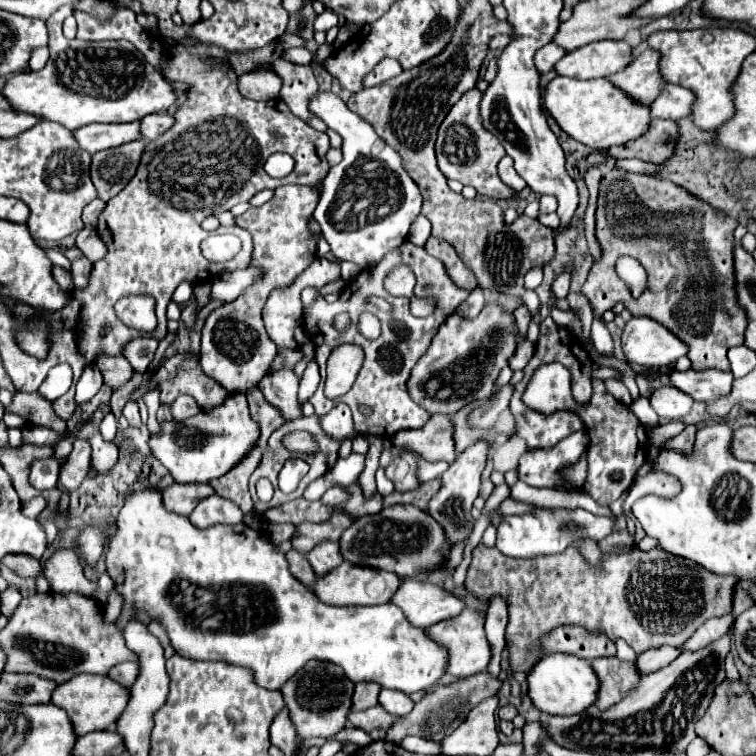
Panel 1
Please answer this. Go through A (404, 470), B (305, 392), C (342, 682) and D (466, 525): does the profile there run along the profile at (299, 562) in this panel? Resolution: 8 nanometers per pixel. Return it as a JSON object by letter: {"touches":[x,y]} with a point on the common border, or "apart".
{"A":"apart","B":"apart","C":"apart","D":"apart"}

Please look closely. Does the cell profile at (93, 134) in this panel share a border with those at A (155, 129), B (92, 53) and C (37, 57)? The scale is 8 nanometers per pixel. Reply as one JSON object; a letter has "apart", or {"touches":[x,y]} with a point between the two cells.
{"A":{"touches":[140,129]},"B":{"touches":[80,127]},"C":"apart"}

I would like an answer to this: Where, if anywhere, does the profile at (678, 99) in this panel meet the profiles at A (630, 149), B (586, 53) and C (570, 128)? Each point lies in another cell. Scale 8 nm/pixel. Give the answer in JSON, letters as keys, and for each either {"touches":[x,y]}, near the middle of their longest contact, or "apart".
{"A":{"touches":[665,119]},"B":"apart","C":{"touches":[650,111]}}

